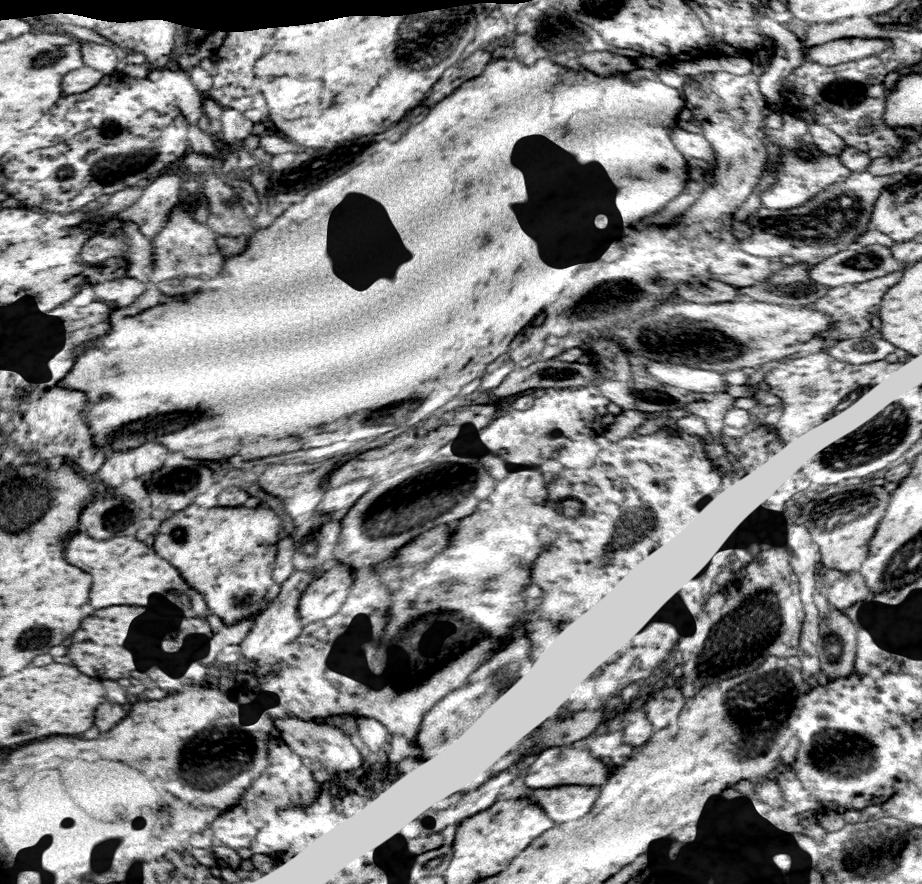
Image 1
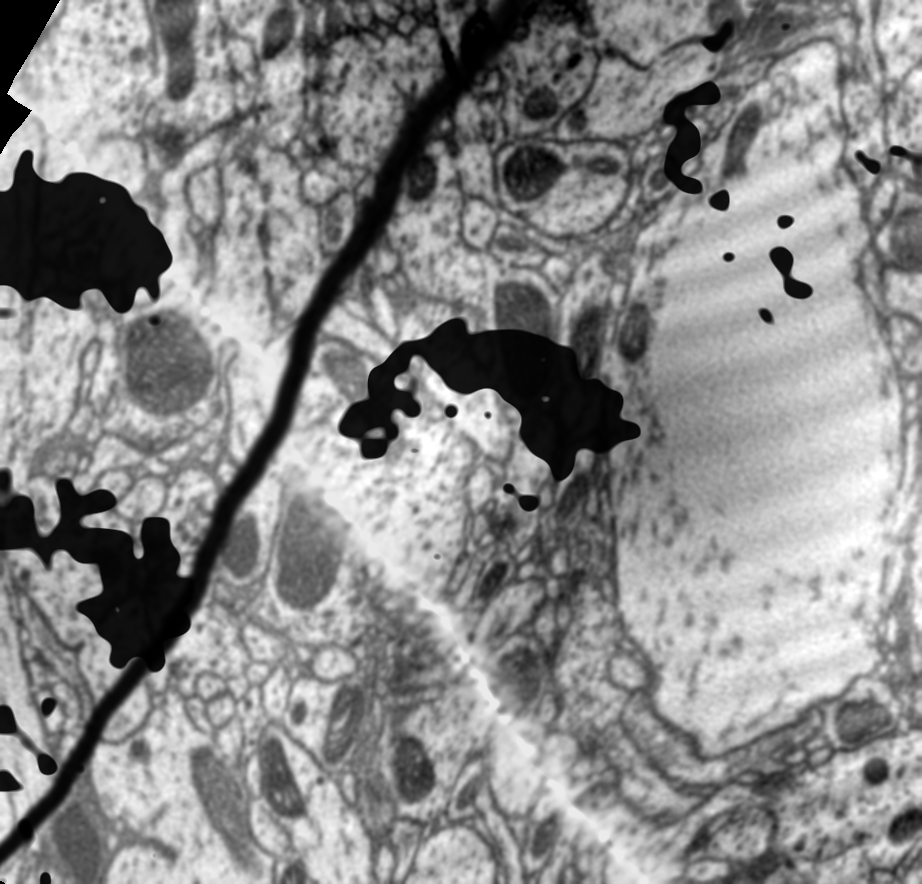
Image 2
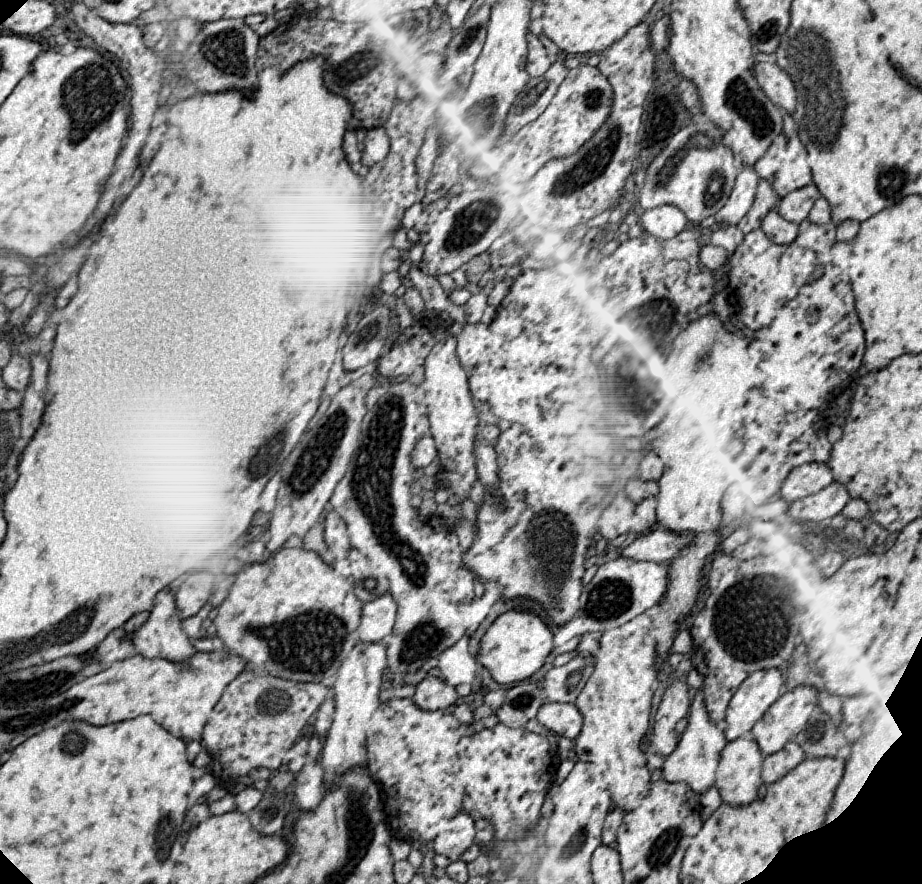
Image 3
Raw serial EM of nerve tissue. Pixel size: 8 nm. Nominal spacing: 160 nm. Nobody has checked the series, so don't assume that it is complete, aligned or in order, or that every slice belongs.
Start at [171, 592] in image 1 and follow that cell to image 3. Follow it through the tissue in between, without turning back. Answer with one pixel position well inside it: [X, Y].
[181, 697]

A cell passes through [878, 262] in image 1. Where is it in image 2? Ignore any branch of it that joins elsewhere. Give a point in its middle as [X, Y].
[549, 806]

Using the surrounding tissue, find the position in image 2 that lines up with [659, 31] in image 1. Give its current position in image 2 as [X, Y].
[831, 808]

